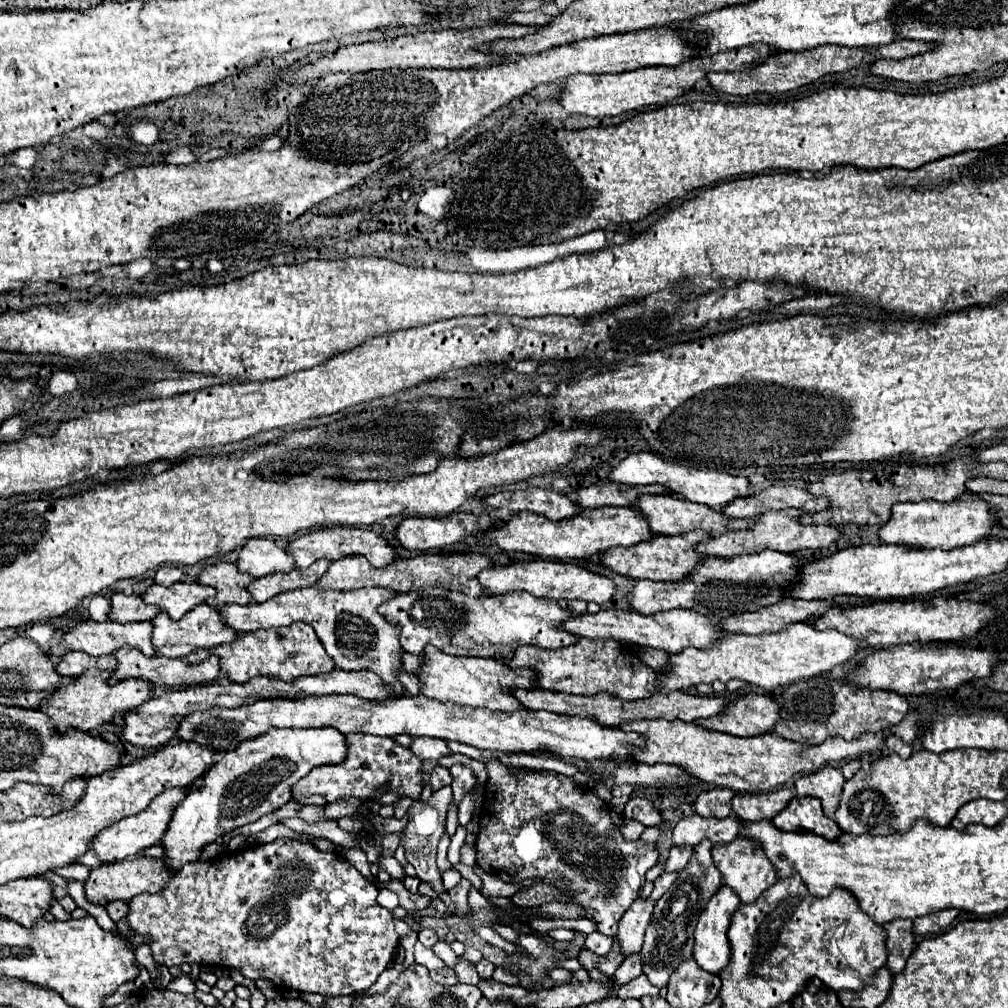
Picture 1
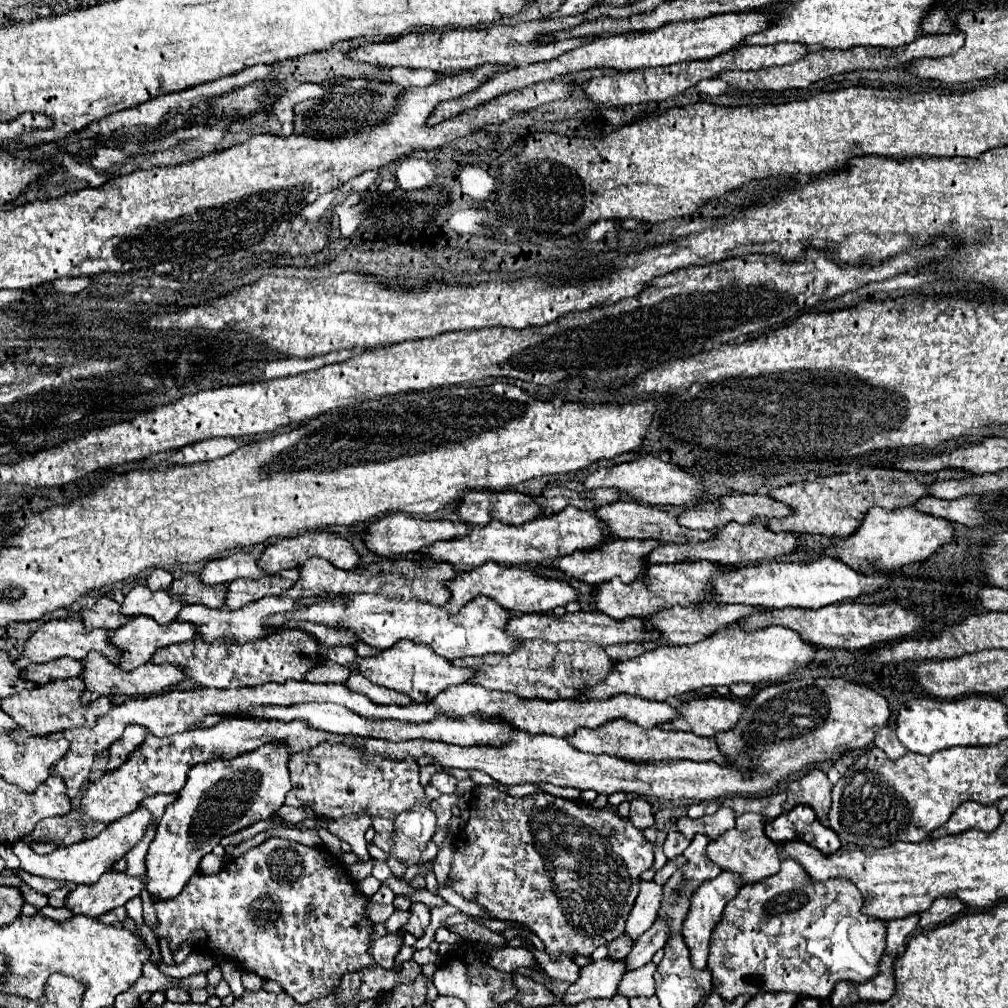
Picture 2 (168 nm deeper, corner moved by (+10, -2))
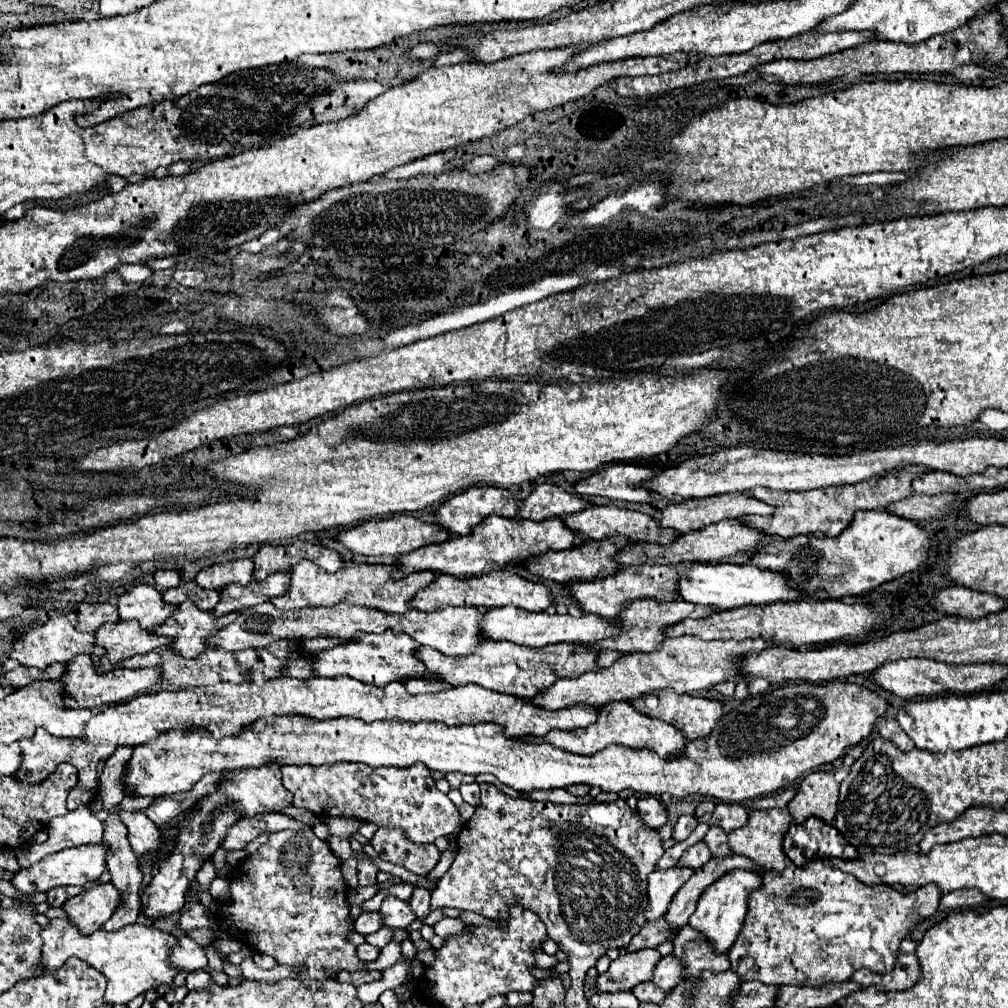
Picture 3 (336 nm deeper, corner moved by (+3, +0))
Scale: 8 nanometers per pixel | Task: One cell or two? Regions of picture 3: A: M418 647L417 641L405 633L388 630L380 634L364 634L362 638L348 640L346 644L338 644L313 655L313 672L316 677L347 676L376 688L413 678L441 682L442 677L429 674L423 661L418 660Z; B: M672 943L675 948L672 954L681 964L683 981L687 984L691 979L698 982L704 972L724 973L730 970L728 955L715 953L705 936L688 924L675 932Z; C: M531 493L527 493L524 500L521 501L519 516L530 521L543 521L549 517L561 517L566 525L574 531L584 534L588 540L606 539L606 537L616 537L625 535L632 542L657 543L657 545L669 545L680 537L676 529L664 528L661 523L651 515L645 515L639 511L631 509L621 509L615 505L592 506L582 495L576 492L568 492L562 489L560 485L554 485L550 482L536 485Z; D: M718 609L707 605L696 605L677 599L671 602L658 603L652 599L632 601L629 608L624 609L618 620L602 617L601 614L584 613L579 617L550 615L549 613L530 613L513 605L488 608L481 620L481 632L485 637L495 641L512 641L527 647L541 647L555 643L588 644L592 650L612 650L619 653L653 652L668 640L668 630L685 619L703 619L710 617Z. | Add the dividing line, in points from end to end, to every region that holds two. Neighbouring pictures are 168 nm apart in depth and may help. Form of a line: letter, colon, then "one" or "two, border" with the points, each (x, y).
A: one
B: one
C: two, border (592, 506), (572, 512), (563, 518)
D: two, border (617, 621), (622, 623), (622, 630), (618, 635), (588, 644)

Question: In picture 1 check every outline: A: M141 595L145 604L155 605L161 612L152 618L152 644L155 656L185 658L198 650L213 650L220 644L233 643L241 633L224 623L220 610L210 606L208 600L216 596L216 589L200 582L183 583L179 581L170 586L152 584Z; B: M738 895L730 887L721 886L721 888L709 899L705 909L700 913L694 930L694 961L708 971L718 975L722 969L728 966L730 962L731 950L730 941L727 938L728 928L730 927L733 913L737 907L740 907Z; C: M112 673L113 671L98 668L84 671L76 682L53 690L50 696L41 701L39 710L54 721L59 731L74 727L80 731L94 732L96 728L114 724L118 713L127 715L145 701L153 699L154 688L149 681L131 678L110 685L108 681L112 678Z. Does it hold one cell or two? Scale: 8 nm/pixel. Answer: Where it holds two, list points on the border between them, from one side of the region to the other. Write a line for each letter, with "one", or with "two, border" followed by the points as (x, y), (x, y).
A: two, border (207, 601), (200, 602), (190, 608), (178, 620), (174, 620), (163, 610), (161, 611)
B: one
C: one

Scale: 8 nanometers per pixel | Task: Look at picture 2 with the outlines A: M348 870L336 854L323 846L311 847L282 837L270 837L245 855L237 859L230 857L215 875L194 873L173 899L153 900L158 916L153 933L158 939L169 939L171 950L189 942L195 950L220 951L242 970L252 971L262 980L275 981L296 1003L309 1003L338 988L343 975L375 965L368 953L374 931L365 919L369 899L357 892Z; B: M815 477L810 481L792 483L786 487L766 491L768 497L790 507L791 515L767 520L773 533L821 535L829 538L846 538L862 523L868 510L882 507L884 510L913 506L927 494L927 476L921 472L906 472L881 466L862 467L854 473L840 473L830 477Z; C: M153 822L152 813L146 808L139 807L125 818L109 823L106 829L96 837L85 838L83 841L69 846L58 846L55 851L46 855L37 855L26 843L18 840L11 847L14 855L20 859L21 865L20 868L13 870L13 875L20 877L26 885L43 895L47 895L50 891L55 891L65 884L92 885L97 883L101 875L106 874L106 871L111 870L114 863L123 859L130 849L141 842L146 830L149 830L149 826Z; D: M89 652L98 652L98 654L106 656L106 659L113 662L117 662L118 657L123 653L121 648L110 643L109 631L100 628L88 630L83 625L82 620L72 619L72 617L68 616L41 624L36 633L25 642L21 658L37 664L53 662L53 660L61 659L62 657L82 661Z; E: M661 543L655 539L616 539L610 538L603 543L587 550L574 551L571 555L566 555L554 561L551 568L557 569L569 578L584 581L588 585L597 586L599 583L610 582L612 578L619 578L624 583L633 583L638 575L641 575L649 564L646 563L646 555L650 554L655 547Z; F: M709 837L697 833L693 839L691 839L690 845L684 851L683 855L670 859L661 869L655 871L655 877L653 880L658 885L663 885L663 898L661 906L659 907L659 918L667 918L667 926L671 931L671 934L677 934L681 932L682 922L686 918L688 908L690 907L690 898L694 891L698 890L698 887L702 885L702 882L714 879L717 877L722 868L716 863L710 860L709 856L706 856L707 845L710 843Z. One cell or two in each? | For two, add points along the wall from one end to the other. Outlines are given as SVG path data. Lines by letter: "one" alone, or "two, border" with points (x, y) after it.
A: one
B: one
C: two, border (20, 868), (31, 874), (53, 880), (62, 880), (65, 883)
D: one
E: one
F: two, border (683, 855), (686, 860), (667, 879), (663, 886)

